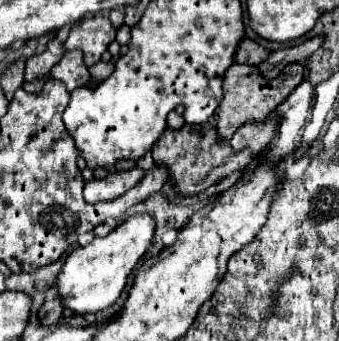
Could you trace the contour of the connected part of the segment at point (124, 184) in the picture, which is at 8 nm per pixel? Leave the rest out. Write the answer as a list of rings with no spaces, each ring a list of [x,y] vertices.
[[[131,168],[131,170],[125,170],[125,172],[119,172],[119,170],[113,170],[109,172],[105,178],[97,180],[93,178],[91,182],[85,184],[85,190],[83,190],[83,196],[87,202],[91,204],[97,204],[97,202],[109,202],[109,200],[115,200],[117,196],[125,194],[129,188],[133,188],[141,178],[143,178],[143,170],[141,168]]]

